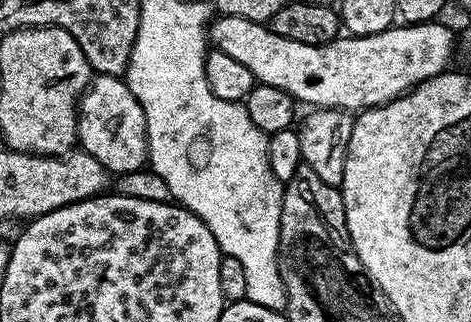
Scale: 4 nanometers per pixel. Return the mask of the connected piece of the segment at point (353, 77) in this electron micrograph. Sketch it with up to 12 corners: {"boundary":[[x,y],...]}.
{"boundary":[[217,16],[207,38],[309,108],[382,106],[450,69],[441,20],[299,44]]}

